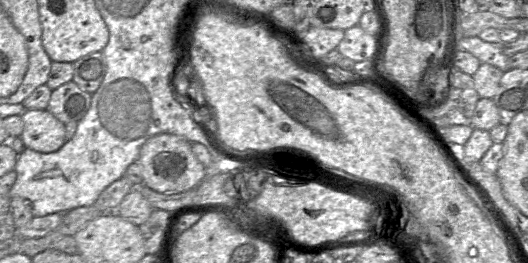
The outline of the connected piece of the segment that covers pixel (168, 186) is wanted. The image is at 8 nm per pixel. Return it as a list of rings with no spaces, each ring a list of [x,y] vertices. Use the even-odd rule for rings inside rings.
[[[161,133],[148,138],[140,148],[138,162],[143,183],[160,193],[180,193],[196,188],[206,178],[206,168],[192,152],[191,142],[176,134]]]

